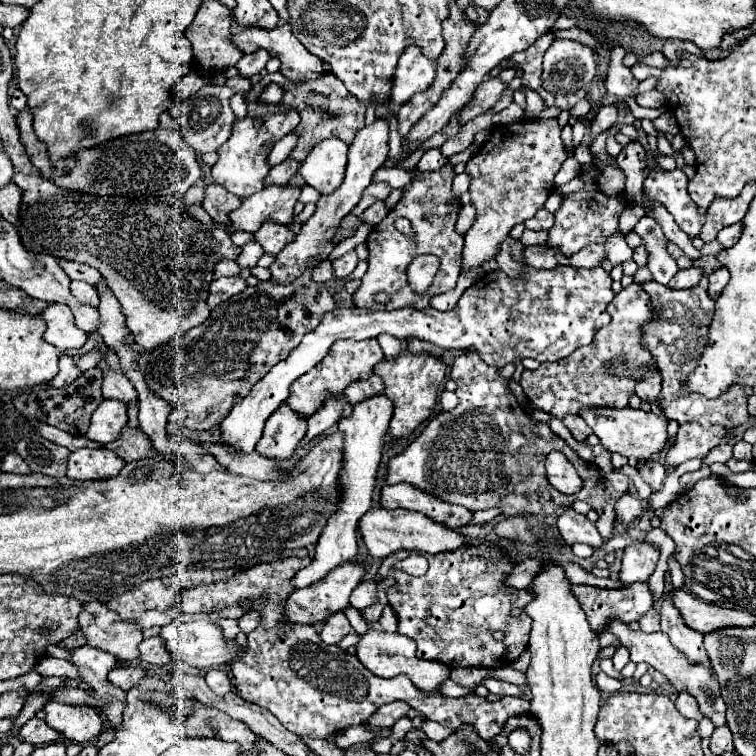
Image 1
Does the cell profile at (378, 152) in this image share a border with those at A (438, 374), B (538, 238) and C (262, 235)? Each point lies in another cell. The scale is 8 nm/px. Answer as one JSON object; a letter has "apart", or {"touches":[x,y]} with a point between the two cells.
{"A":"apart","B":"apart","C":{"touches":[286,245]}}

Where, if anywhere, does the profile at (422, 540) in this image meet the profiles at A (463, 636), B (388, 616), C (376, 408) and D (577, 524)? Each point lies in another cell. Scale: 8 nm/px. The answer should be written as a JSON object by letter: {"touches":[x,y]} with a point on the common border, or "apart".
{"A":{"touches":[447,551]},"B":"apart","C":{"touches":[362,516]},"D":"apart"}

